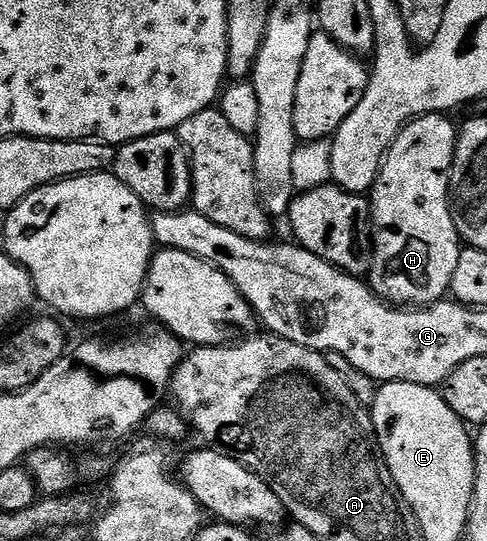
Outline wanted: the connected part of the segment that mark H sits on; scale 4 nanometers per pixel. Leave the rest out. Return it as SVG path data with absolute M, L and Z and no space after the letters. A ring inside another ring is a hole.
M424 114L421 118L415 118L412 122L402 126L401 133L393 145L389 147L381 163L381 170L377 174L377 180L373 183L371 191L371 257L367 262L367 285L382 302L388 302L398 308L420 308L430 306L433 302L442 301L449 294L451 276L455 272L455 263L459 260L463 243L457 234L453 223L453 217L449 211L449 169L453 166L453 157L457 147L458 127L453 126L452 117L445 114Z

